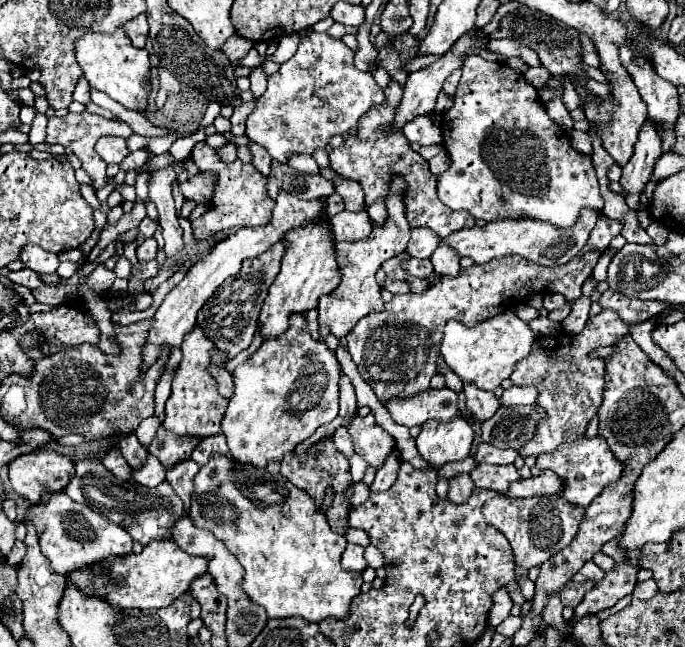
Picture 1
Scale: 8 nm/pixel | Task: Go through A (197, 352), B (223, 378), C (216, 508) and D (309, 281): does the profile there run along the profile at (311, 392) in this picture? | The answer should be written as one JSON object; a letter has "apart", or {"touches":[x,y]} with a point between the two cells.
{"A":{"touches":[223,417]},"B":{"touches":[233,387]},"C":{"touches":[245,464]},"D":{"touches":[287,327]}}

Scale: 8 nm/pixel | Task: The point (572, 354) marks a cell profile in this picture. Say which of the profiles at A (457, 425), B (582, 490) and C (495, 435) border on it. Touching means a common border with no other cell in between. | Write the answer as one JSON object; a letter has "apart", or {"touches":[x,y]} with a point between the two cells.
{"A":"apart","B":{"touches":[560,444]},"C":{"touches":[535,425]}}

